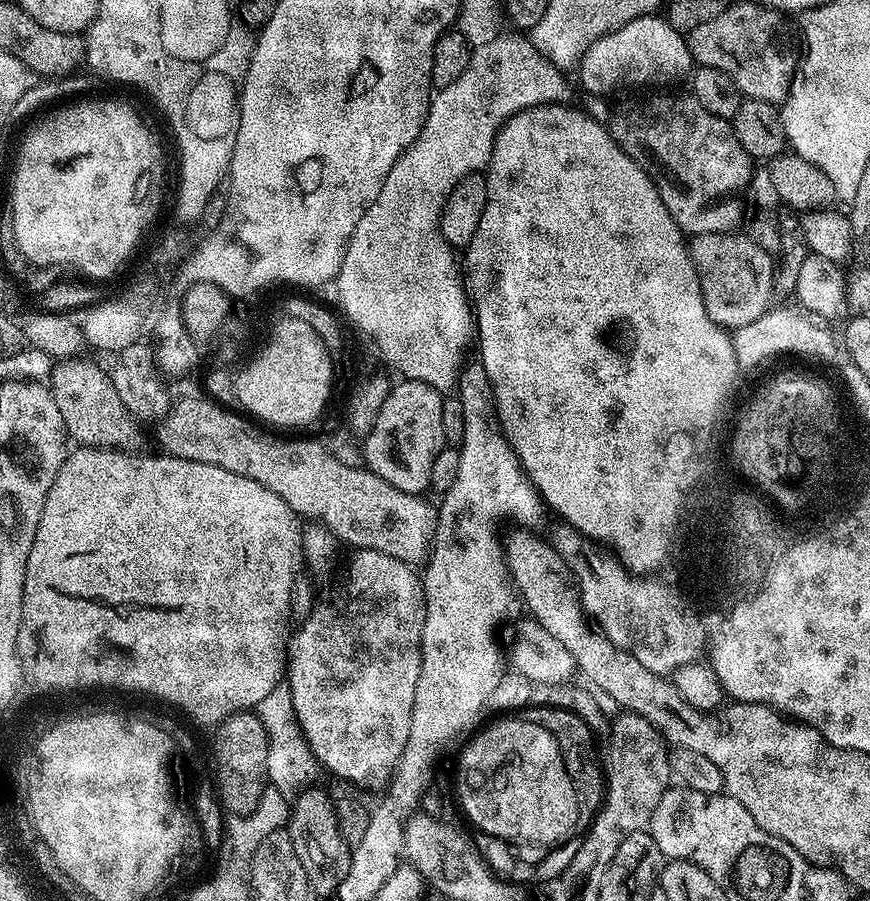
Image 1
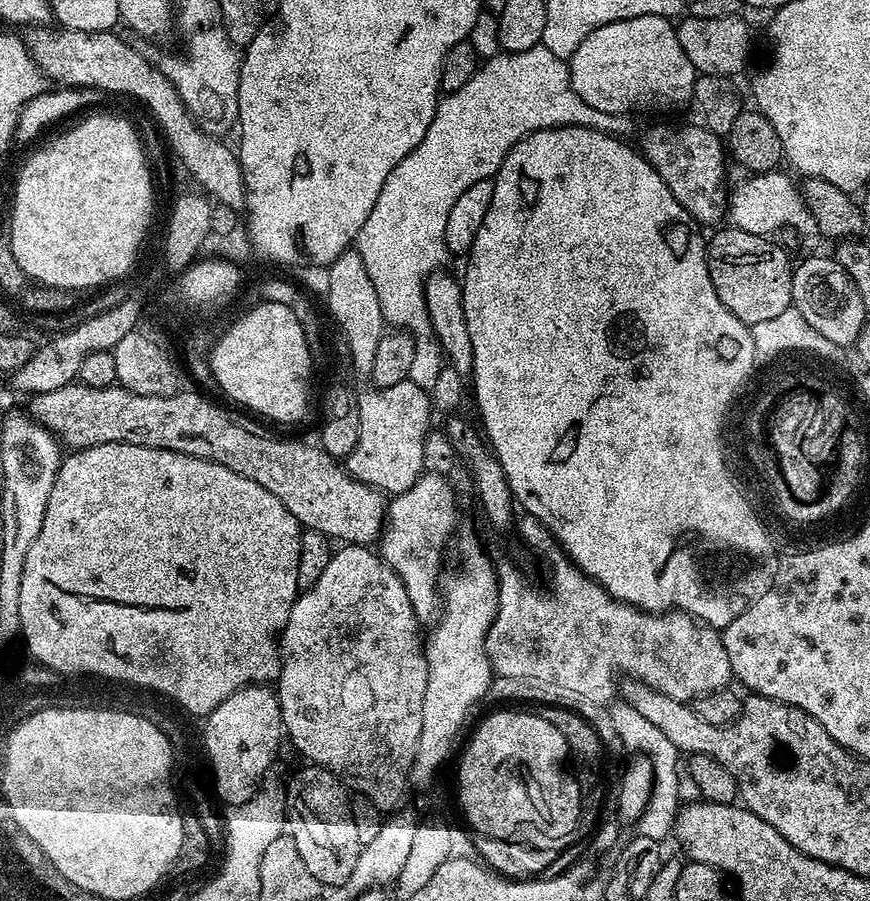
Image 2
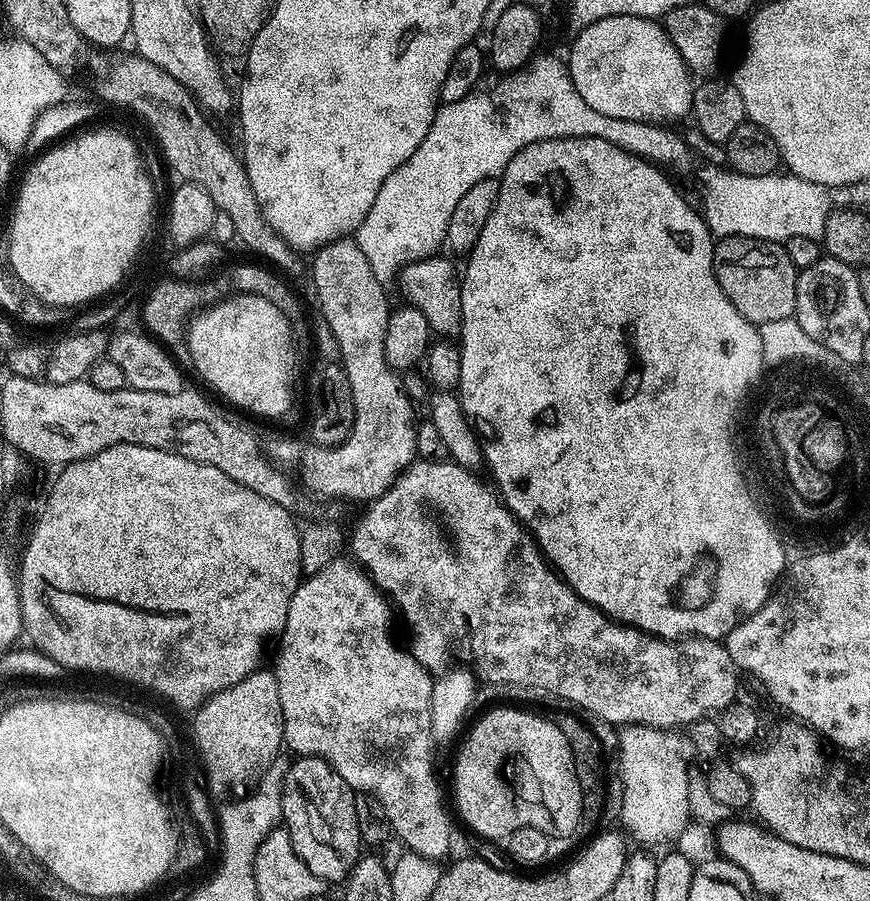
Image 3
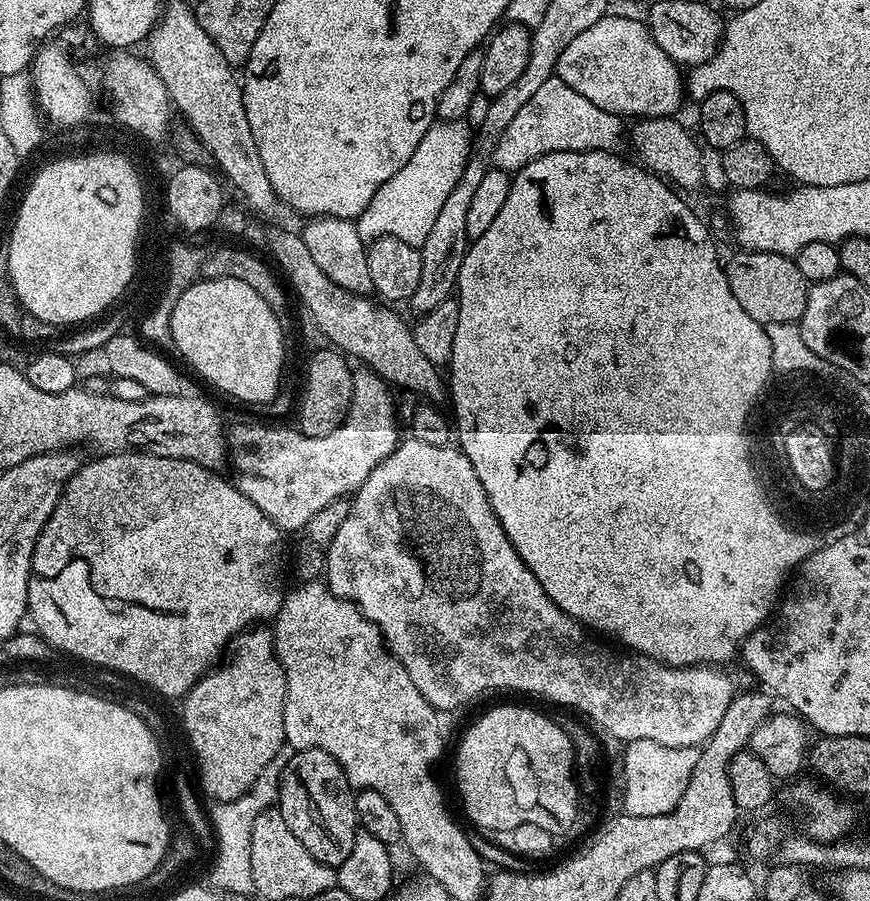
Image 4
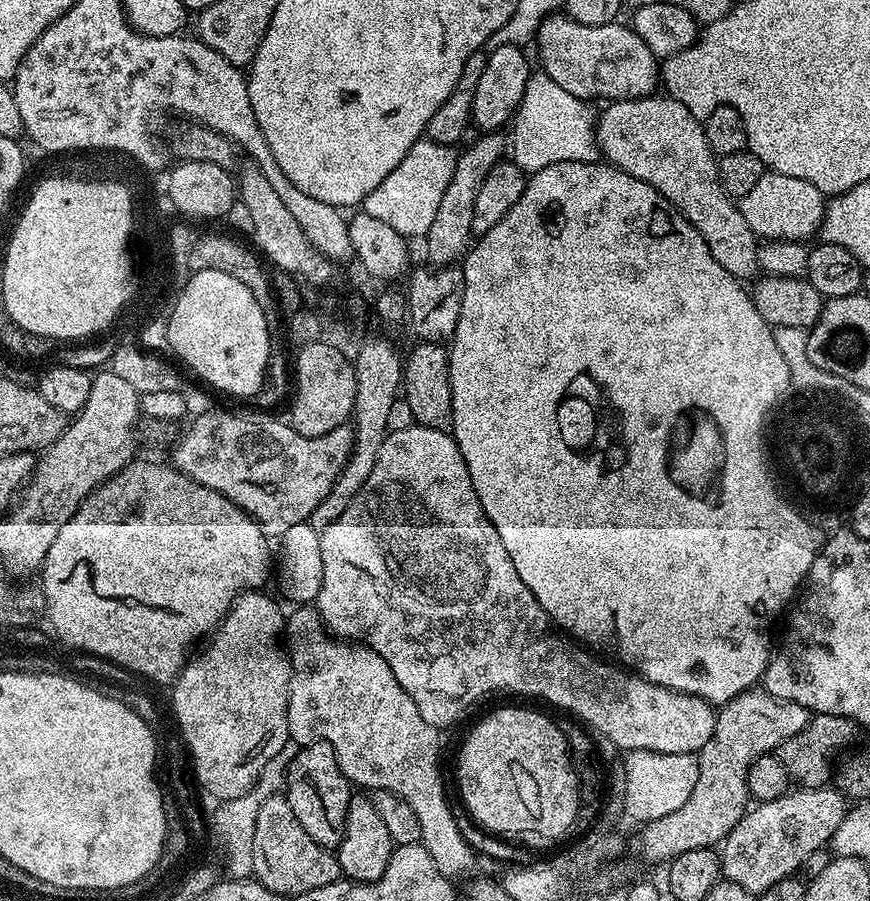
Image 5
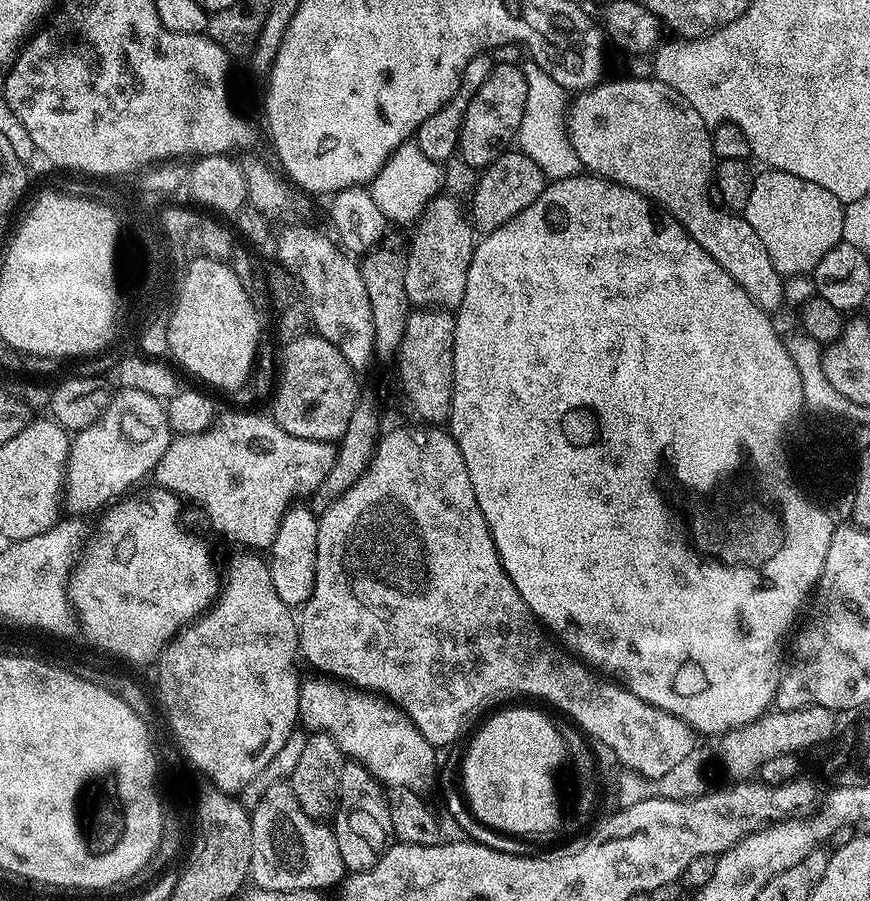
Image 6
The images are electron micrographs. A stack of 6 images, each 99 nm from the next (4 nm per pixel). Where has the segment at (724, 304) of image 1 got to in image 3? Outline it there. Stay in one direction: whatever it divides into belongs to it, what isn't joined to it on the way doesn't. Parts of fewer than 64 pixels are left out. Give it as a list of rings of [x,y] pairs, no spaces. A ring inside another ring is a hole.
[[[725,236],[714,244],[714,274],[718,278],[718,286],[734,302],[738,314],[757,326],[766,326],[770,322],[793,319],[796,310],[796,274],[798,264],[792,261],[785,245],[770,240],[751,240],[741,236]]]

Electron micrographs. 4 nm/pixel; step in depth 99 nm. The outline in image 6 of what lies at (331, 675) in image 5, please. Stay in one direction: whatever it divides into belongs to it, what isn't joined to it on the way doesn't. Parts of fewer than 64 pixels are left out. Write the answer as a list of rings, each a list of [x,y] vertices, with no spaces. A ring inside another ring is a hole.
[[[305,679],[298,694],[299,723],[309,733],[324,732],[332,736],[345,757],[361,764],[381,785],[402,786],[424,794],[432,783],[437,783],[437,749],[414,726],[403,708],[383,695],[344,682],[316,679],[320,680]]]

